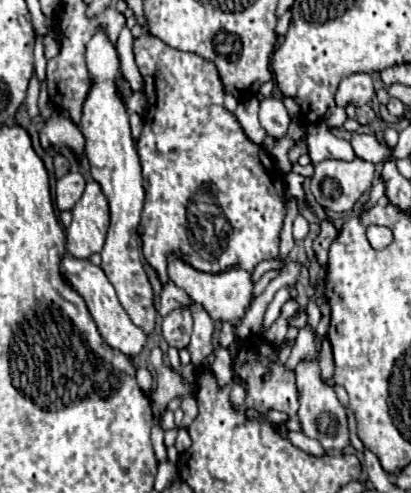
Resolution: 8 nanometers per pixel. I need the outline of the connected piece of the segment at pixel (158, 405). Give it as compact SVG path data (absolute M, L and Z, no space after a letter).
M154 347L150 351L150 363L156 369L156 389L150 395L150 401L154 415L160 415L172 397L188 397L188 385L184 385L178 371L164 365L160 347Z

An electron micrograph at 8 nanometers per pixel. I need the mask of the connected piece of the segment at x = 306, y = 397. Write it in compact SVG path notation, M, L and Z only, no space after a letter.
M318 357L300 361L296 365L296 385L298 385L298 419L302 433L320 441L326 451L342 451L348 445L348 423L346 423L346 409L340 405L334 389L322 381Z

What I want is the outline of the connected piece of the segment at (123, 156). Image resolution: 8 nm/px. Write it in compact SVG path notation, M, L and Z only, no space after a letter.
M102 29L90 39L86 47L86 61L92 77L92 89L84 103L84 111L78 127L86 137L86 157L90 161L92 177L96 183L100 183L110 205L110 229L106 235L104 249L100 253L102 257L100 267L106 273L108 281L114 285L120 305L124 307L132 323L144 329L144 333L148 335L154 331L156 309L152 303L152 287L140 263L138 235L136 235L136 229L140 225L142 205L144 205L140 157L136 153L136 143L130 135L126 105L118 97L118 87L116 87L116 79L120 77L118 53Z

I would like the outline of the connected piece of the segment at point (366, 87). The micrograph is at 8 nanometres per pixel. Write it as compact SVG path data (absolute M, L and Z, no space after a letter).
M354 73L340 81L336 91L336 105L346 107L352 103L354 107L366 105L374 97L374 85L368 73Z

